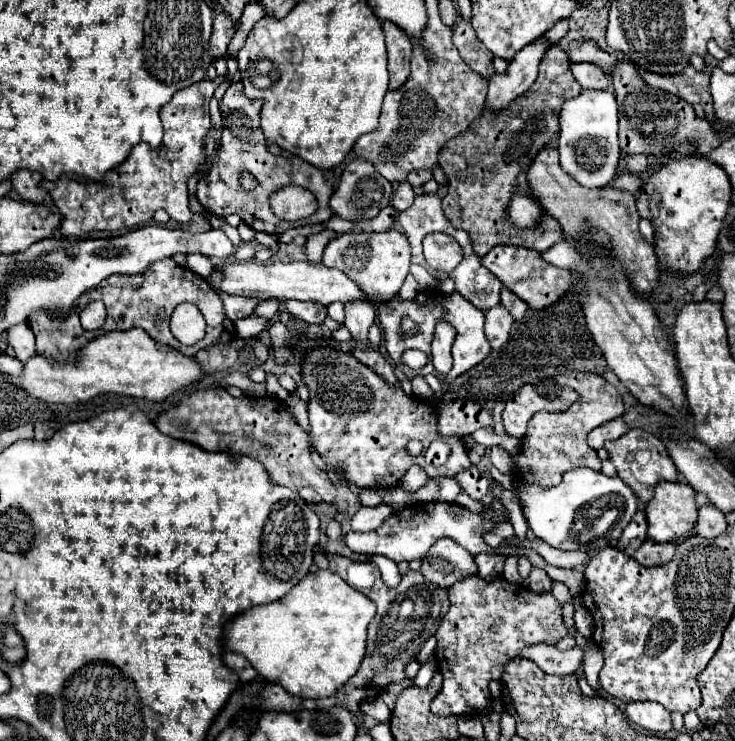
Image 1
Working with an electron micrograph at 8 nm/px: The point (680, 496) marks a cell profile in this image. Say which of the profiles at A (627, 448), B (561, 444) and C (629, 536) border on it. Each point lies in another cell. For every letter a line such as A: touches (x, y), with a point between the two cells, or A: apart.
A: touches (656, 486)
B: apart
C: touches (646, 521)

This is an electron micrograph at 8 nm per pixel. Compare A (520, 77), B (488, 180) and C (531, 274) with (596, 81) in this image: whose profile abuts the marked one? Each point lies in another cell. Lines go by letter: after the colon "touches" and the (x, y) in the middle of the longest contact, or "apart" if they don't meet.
A: apart
B: touches (574, 78)
C: apart

